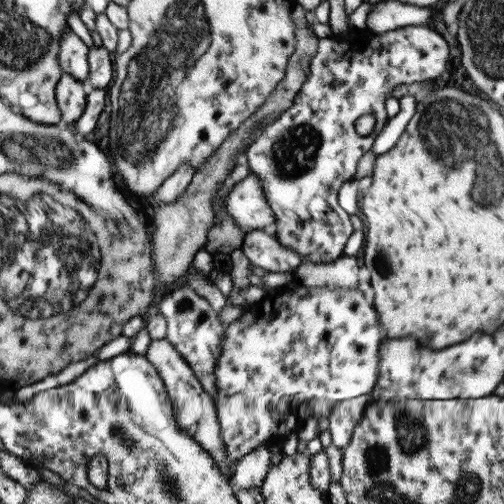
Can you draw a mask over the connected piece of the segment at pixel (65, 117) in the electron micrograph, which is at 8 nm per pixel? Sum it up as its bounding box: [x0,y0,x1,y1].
[54,73,86,125]

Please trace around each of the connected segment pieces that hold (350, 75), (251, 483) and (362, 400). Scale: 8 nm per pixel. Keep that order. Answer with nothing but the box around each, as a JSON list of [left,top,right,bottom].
[[244,26,451,264],[231,446,272,490],[326,395,369,450]]

